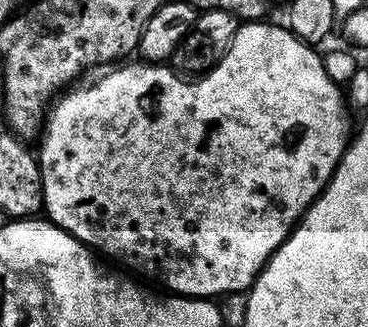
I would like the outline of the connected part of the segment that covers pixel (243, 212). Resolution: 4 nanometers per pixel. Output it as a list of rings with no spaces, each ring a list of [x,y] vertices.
[[[243,23],[232,38],[232,46],[222,61],[197,78],[187,78],[165,63],[122,62],[111,67],[114,69],[104,73],[95,84],[86,84],[75,92],[67,91],[67,96],[55,108],[53,105],[49,109],[40,136],[42,145],[36,148],[38,168],[42,171],[45,219],[63,228],[69,236],[75,236],[87,248],[97,250],[103,257],[111,256],[138,272],[159,276],[171,288],[171,293],[191,298],[219,298],[229,292],[245,293],[258,279],[259,272],[265,268],[274,251],[286,241],[298,221],[306,215],[307,208],[322,193],[338,169],[338,162],[352,139],[343,89],[332,78],[328,78],[322,56],[314,53],[317,51],[295,36],[289,27],[282,25],[281,28],[278,24],[266,23]]]

